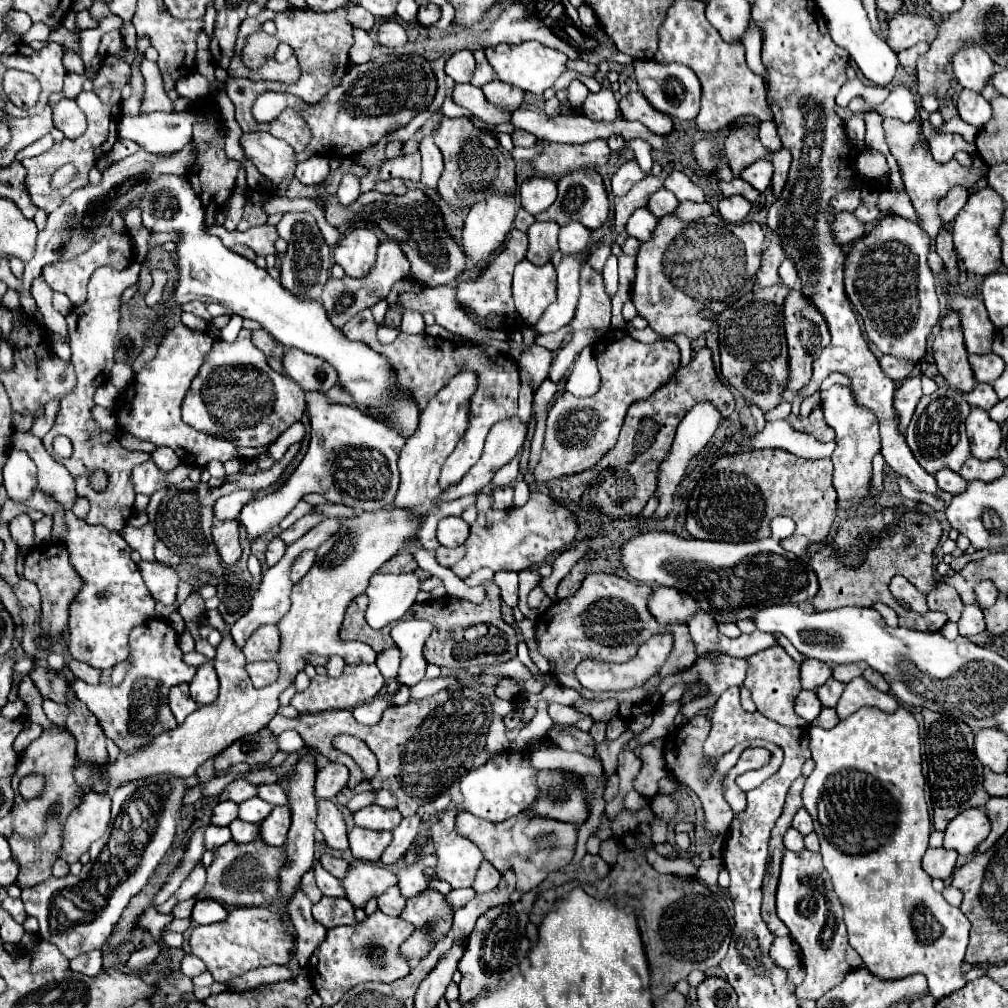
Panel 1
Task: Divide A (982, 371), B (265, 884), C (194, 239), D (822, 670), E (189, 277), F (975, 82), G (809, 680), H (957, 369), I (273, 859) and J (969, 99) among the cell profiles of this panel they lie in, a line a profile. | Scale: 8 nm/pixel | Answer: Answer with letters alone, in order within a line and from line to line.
A
B I
C E
D G
F
H
J

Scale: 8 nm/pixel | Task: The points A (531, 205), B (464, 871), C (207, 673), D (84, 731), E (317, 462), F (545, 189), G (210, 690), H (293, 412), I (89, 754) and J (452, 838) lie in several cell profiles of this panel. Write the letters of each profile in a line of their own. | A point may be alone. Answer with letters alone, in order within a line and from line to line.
A F
B J
C G
D I
E
H

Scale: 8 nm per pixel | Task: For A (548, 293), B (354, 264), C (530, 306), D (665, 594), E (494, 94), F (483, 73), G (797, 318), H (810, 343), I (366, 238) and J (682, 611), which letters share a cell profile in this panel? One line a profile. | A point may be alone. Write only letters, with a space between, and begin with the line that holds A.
A C
B I
D J
E
F
G H

